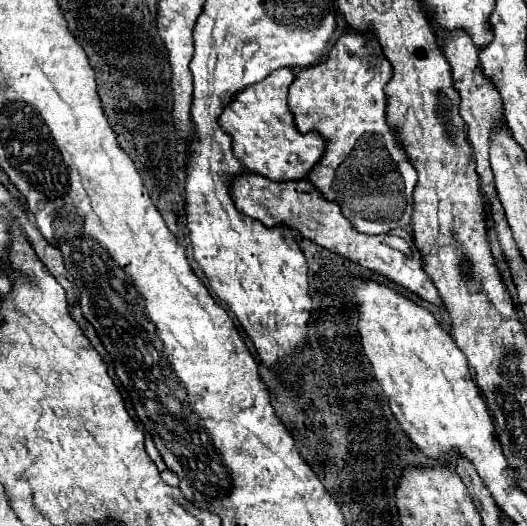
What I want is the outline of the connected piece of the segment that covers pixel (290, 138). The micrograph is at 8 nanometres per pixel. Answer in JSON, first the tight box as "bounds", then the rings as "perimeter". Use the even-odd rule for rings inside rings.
{"bounds":[221,68,325,180],"perimeter":[[[279,68],[261,82],[241,90],[221,114],[221,126],[233,136],[233,152],[251,174],[269,180],[303,180],[325,154],[325,138],[317,132],[301,134],[287,104],[287,92],[295,80],[289,68]]]}

